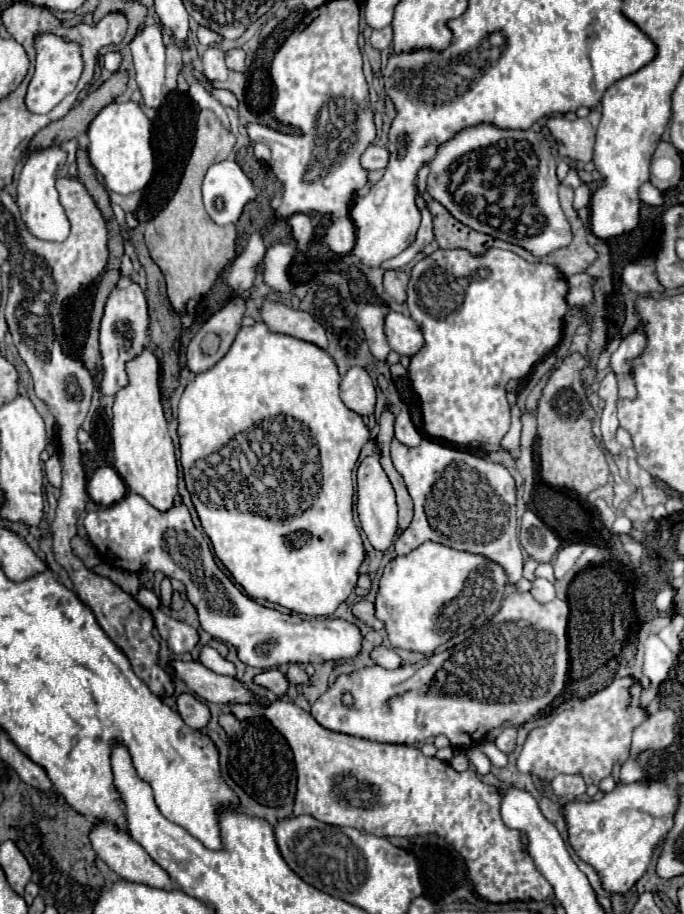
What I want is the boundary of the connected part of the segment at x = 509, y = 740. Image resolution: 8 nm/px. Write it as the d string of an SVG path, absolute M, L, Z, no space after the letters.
M504 728L494 742L504 754L512 754L516 748L516 728Z

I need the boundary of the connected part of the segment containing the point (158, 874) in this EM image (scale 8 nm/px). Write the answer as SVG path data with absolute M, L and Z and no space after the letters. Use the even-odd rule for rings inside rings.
M94 822L90 840L92 840L92 846L98 852L98 856L120 878L128 878L128 882L144 882L146 886L164 886L164 890L176 888L172 878L168 878L168 872L162 866L156 866L156 862L152 862L152 858L148 858L148 852L136 840L132 840L126 830L116 830L112 824L106 824L106 822Z

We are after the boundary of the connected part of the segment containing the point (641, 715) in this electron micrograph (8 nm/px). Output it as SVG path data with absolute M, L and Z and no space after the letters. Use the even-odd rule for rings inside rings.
M616 678L610 686L586 698L574 698L572 708L560 712L550 724L530 730L518 756L518 770L550 782L558 774L580 774L586 784L600 784L612 774L614 764L624 764L632 756L632 732L648 718L640 696L632 694Z

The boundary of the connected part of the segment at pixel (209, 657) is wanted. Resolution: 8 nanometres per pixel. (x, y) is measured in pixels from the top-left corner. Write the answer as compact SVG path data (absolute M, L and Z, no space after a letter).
M204 646L204 648L202 648L202 652L200 652L200 662L202 662L206 668L210 668L212 672L216 672L216 674L236 676L236 666L234 666L230 660L222 658L222 656L220 656L214 648L210 648L210 646Z

